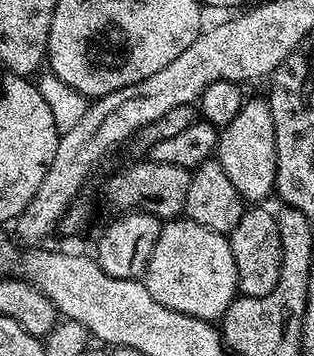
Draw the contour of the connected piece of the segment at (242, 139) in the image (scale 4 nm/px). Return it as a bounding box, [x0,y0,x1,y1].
[215,96,277,202]

